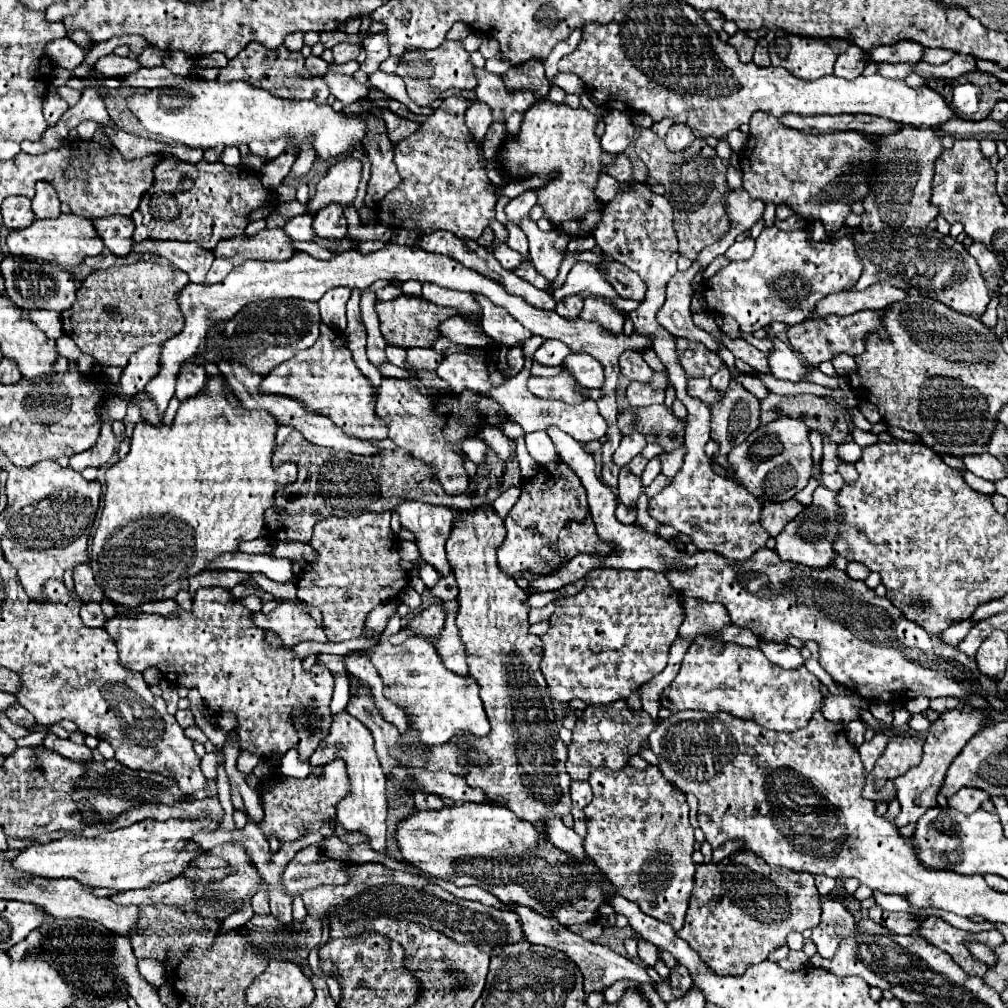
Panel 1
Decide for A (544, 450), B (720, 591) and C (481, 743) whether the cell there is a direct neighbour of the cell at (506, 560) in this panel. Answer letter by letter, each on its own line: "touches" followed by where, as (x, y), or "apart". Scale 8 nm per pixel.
A: touches (551, 463)
B: touches (580, 483)
C: touches (496, 554)

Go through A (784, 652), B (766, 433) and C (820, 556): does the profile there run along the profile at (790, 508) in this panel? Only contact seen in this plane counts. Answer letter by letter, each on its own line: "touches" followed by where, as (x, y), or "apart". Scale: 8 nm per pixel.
A: apart
B: touches (781, 501)
C: touches (789, 521)

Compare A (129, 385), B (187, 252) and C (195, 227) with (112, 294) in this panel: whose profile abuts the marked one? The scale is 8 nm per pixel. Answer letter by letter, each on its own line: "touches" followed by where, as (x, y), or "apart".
A: touches (139, 350)
B: touches (188, 275)
C: apart

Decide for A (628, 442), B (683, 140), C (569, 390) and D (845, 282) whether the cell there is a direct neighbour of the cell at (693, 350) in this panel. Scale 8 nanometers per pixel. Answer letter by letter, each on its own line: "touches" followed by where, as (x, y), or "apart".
A: apart
B: apart
C: apart
D: apart

